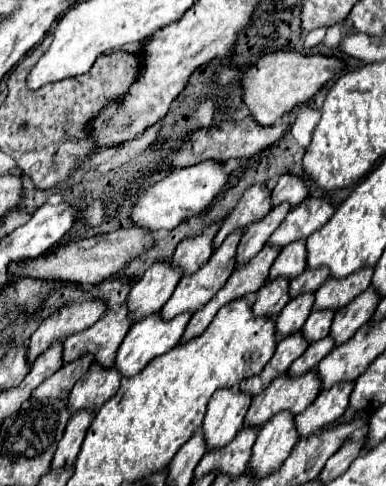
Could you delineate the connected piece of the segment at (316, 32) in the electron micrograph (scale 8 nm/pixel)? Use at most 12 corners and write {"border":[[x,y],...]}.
{"border":[[327,28],[312,30],[303,40],[304,48],[322,42]]}

